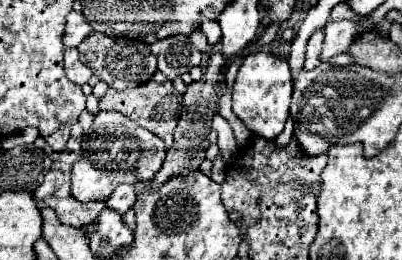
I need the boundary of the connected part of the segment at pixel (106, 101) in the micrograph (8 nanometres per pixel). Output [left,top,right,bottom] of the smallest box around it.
[99,73,183,147]

